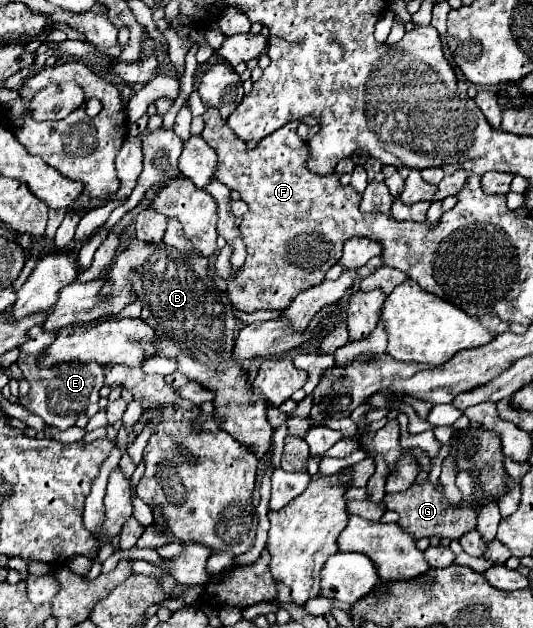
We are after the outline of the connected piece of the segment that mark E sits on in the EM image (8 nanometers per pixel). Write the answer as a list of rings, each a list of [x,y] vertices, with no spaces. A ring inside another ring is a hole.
[[[21,353],[17,359],[25,379],[29,381],[31,389],[29,395],[19,399],[19,403],[29,409],[31,413],[39,415],[47,425],[53,425],[57,429],[69,429],[75,425],[79,415],[87,411],[91,403],[99,401],[99,389],[105,385],[105,371],[97,363],[79,363],[79,361],[69,361],[69,363],[59,363],[55,367],[39,367],[35,355],[25,355]]]

